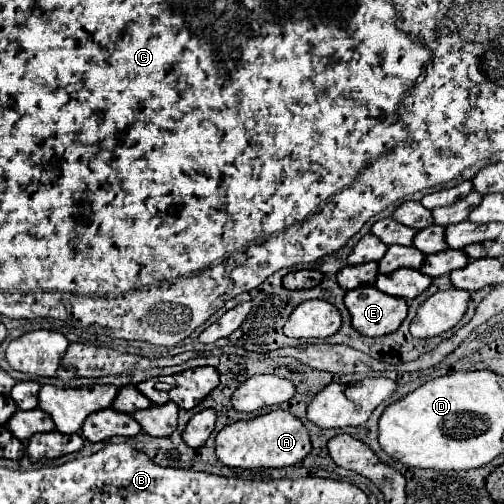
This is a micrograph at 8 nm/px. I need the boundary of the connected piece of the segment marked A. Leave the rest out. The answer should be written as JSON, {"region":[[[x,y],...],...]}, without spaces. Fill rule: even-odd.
{"region":[[[270,411],[246,421],[226,425],[216,435],[216,455],[228,467],[258,469],[258,467],[290,467],[302,463],[310,453],[308,429],[288,411]]]}

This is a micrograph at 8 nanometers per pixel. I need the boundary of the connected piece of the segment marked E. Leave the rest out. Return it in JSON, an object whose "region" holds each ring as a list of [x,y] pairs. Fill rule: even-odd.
{"region":[[[372,285],[352,289],[344,297],[352,317],[352,327],[366,337],[394,333],[406,319],[406,301],[386,295]]]}

